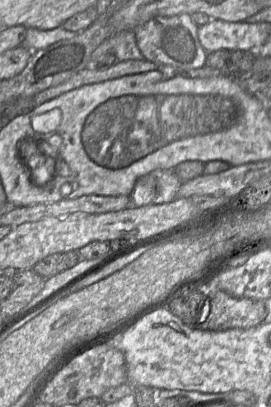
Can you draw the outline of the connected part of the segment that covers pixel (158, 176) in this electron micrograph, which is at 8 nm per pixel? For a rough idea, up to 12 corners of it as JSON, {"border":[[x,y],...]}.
{"border":[[174,169],[153,170],[137,180],[131,205],[170,202],[181,184]]}

